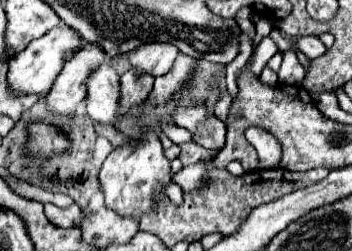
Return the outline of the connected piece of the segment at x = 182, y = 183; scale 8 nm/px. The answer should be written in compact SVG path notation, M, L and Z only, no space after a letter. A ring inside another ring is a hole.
M192 164L192 166L184 166L180 172L174 174L172 182L176 182L184 192L188 190L196 190L202 186L202 176L204 176L206 166L204 164Z

